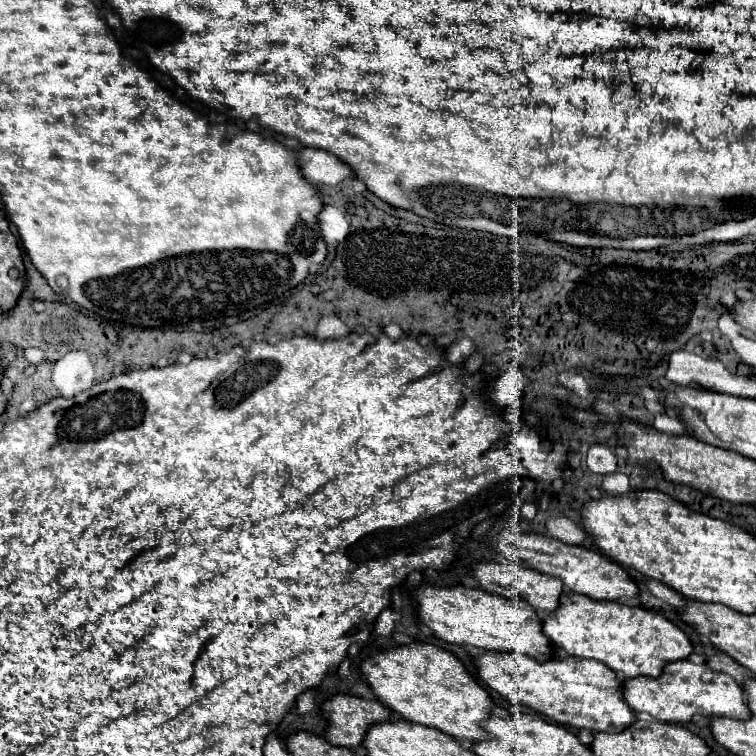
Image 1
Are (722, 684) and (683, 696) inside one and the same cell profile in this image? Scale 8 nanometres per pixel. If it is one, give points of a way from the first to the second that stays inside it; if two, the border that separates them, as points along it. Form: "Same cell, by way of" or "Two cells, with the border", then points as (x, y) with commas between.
Same cell, by way of (702, 688)

